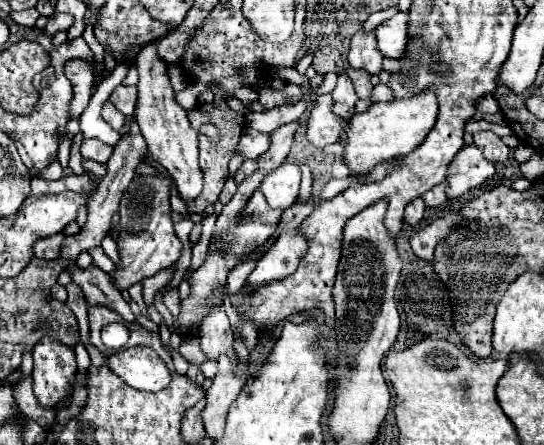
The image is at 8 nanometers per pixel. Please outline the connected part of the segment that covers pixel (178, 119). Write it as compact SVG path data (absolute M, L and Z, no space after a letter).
M156 42L146 44L138 52L134 66L140 76L136 120L140 124L142 136L146 138L148 152L172 176L180 198L190 202L202 192L202 170L198 166L198 132L190 126L186 110L174 98L176 92L172 90L168 78L168 62L158 54Z

